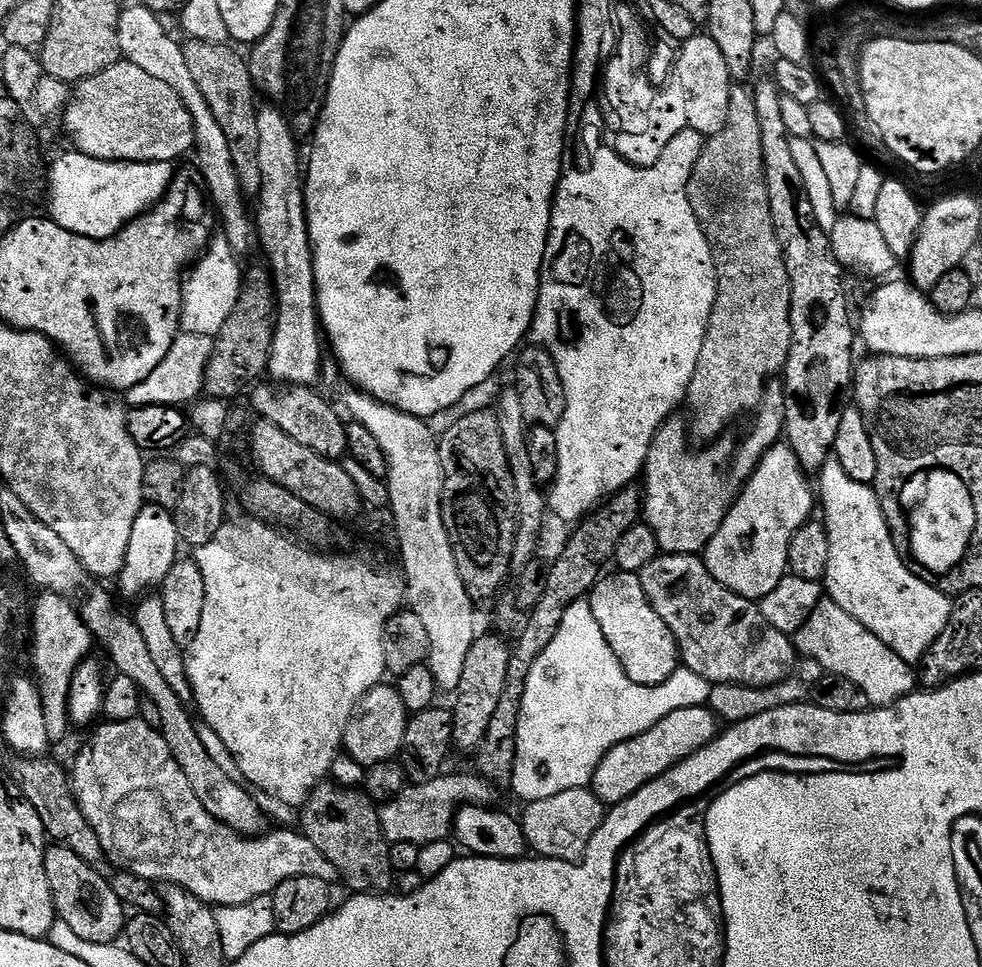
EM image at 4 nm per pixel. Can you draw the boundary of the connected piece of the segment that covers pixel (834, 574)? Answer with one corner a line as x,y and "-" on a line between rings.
829,458
819,470
820,488
818,484
818,500
824,503
824,517
822,523
830,538
830,566
826,568
822,584
826,589
827,599
833,600
850,618
862,622
870,634
882,638
898,658
913,666
923,661
925,654
934,646
938,634
946,630
946,622
950,622
953,601
947,600
940,593
937,585
918,578
907,563
898,554
892,541
892,532
888,528
886,518
882,514
880,499
876,497
875,487
854,482
846,470
835,458

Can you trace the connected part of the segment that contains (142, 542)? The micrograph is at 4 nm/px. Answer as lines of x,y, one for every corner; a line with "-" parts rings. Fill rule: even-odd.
145,503
138,518
134,518
134,530
130,533
130,550
126,550
126,562
118,577
121,594
132,600
131,602
136,602
159,589
166,574
170,574
170,570
176,565
181,555
180,548
182,549
182,541
175,515
162,506

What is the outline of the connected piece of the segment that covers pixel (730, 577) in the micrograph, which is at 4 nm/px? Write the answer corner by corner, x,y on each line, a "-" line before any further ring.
781,442
766,453
759,466
753,470
747,484
741,487
732,509
726,514
718,534
702,553
712,577
722,586
729,588
742,598
759,602
778,586
778,582
788,572
788,551
794,534
802,525
809,523
814,504
814,488
808,485
809,477
798,458
792,453
787,443

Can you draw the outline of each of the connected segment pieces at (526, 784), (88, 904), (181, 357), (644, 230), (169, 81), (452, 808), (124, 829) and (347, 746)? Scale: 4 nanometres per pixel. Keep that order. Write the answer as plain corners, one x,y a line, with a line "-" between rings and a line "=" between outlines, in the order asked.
587,599
574,602
574,606
566,610
566,618
562,618
562,626
558,634
554,634
554,642
542,650
542,658
534,662
534,670
530,670
530,678
526,678
526,694
522,698
518,718
518,746
511,791
516,791
524,802
531,802
554,798
554,794
562,794
562,790
589,787
594,770
611,748
650,730
662,722
666,714
674,714
674,710
707,705
711,689
712,685
705,676
694,674
694,670
683,666
661,684
634,682
610,650
602,634
602,626
598,626
598,618
594,618
591,603
=
52,846
44,853
46,878
50,882
52,897
56,903
56,915
86,942
110,944
121,939
126,923
126,906
114,894
111,883
99,876
93,865
82,862
74,850
=
181,331
170,346
170,354
166,354
166,358
162,358
162,362
158,362
154,374
150,374
150,378
146,378
146,382
138,382
138,386
134,386
126,393
127,407
166,406
167,408
180,408
201,399
206,378
206,366
210,362
210,354
214,354
215,345
216,341
211,336
=
681,130
680,133
669,142
667,152
662,154
662,158
657,162
657,165
651,169
651,171
632,171
632,169
627,168
625,163
622,162
622,158
610,154
602,154
601,158
598,160
598,164
590,170
582,169
574,177
563,175
560,177
560,182
556,190
556,197
552,200
552,229
548,231
548,245
546,246
546,254
544,255
544,269
540,272
540,303
538,305
538,320
541,325
545,324
545,322
568,322
568,320
572,320
574,326
578,326
578,343
576,343
574,348
570,348
572,362
568,362
566,368
560,368
560,377
564,379
566,402
568,405
566,406
566,414
562,418
562,422
554,429
556,437
558,438
558,474
556,475
556,479
552,481
550,491
546,496
546,504
550,509
551,515
553,512
553,514
560,520
572,520
571,522
579,522
583,520
585,516
589,515
589,513
597,507
597,505
607,500
613,492
618,491
620,488
625,488
626,485
633,483
633,481
643,473
644,459
648,456
648,451
652,446
652,439
656,437
656,432
662,425
664,425
664,421
673,415
672,408
678,407
679,404
681,407
682,401
688,395
688,387
694,378
694,370
698,366
698,354
702,354
702,346
704,345
704,339
708,333
708,323
710,322
712,311
716,305
716,267
714,266
714,258
712,257
710,246
706,242
706,234
702,230
702,226
698,222
698,218
690,206
690,198
688,197
688,183
692,177
694,166
702,154
705,143
706,138
702,133
693,132
691,130
=
125,7
120,13
118,32
121,57
127,63
138,66
138,70
146,70
150,78
158,78
158,82
166,82
166,86
170,86
170,90
174,90
178,98
182,98
182,102
190,110
190,118
194,122
194,134
196,135
194,157
196,156
197,162
200,163
198,172
202,177
203,187
210,197
210,204
215,215
219,219
220,216
224,219
223,237
233,250
238,254
244,254
251,250
252,244
254,248
254,220
250,215
249,201
240,189
238,174
234,170
234,158
230,158
230,146
226,142
226,134
222,131
222,126
218,126
218,121
214,119
210,106
206,106
206,98
202,98
202,90
198,90
198,82
194,82
194,77
186,67
181,41
176,41
164,29
164,24
160,20
163,19
157,13
151,12
149,8
=
442,774
425,784
412,784
404,788
389,804
380,808
380,825
389,844
414,842
421,846
447,840
453,835
456,814
467,802
472,806
488,806
493,802
492,781
479,774
472,776
448,776
=
139,718
130,722
109,720
101,725
101,728
93,734
92,741
77,754
76,765
71,765
70,768
70,779
72,795
76,797
86,822
90,822
90,826
98,834
98,842
102,842
102,850
109,865
117,864
115,866
117,869
126,870
131,876
140,876
144,880
153,882
164,880
165,885
179,884
181,888
194,894
204,904
210,904
216,908
233,908
254,902
259,896
271,897
276,888
282,886
282,882
286,882
290,878
322,878
322,882
327,884
335,885
337,883
338,875
334,862
330,862
326,858
326,854
322,854
322,850
318,850
318,846
314,846
314,842
310,842
310,838
304,836
303,831
276,830
280,832
271,832
268,830
259,836
242,836
232,830
230,826
223,824
218,818
214,818
214,814
210,814
210,810
206,810
206,806
202,806
202,802
198,802
198,794
194,794
186,774
182,774
182,766
178,766
174,754
170,754
170,746
166,746
166,738
159,728
151,728
145,720
=
381,682
371,688
352,711
346,726
343,751
366,769
374,767
378,762
397,759
406,738
409,719
410,709
404,704
404,697
393,685
391,688
388,682

